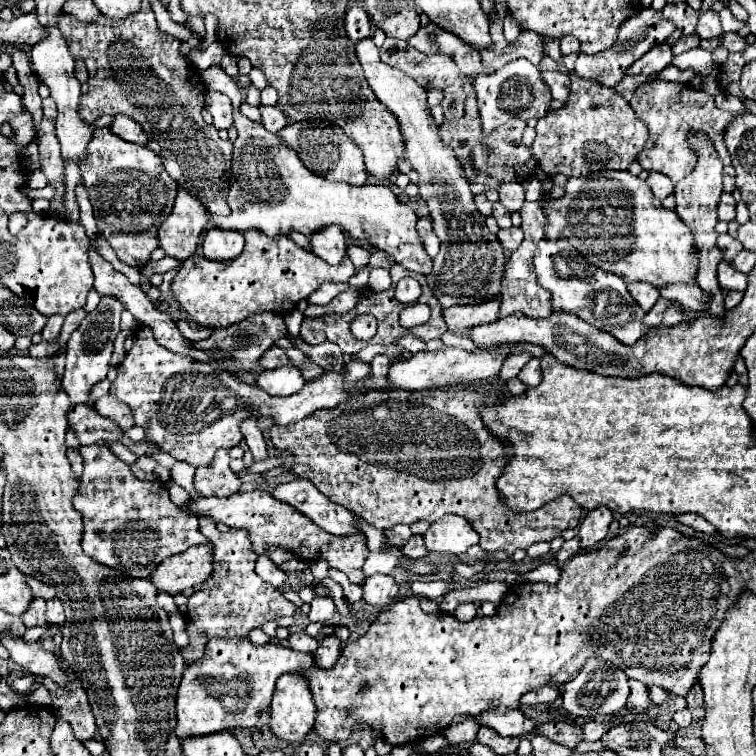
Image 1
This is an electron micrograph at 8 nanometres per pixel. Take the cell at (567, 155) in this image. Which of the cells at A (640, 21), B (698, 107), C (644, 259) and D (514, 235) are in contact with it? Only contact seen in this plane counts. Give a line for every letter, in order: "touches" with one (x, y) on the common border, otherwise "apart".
A: touches (592, 80)
B: touches (642, 123)
C: touches (597, 171)
D: apart

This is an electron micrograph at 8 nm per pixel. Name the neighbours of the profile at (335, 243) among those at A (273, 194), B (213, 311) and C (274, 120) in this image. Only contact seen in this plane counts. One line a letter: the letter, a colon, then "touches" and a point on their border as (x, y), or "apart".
A: touches (330, 226)
B: touches (326, 260)
C: apart

